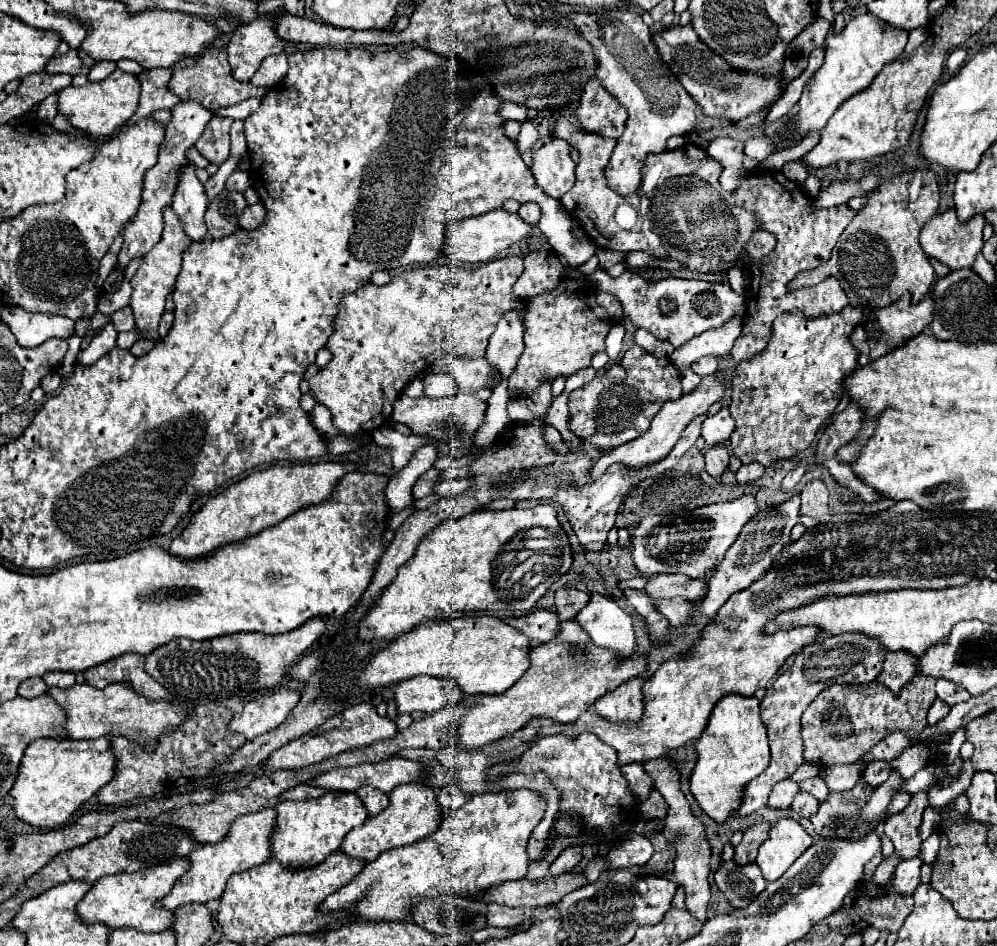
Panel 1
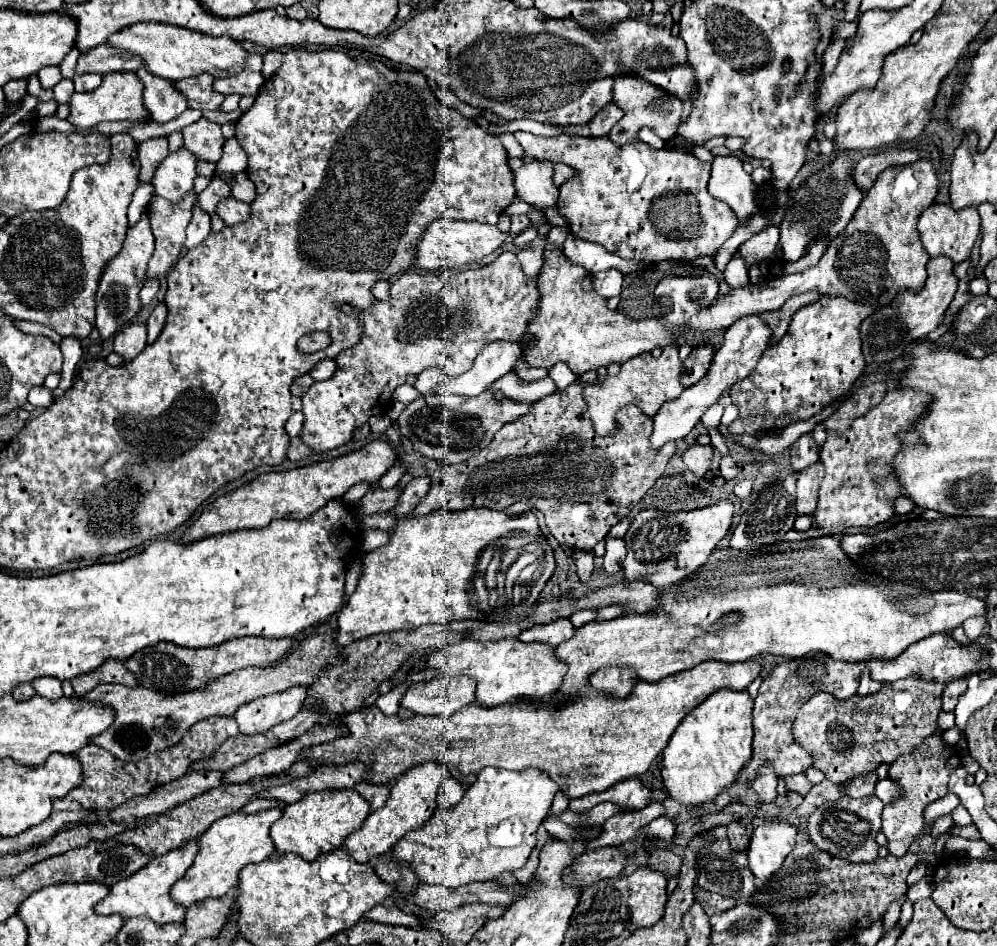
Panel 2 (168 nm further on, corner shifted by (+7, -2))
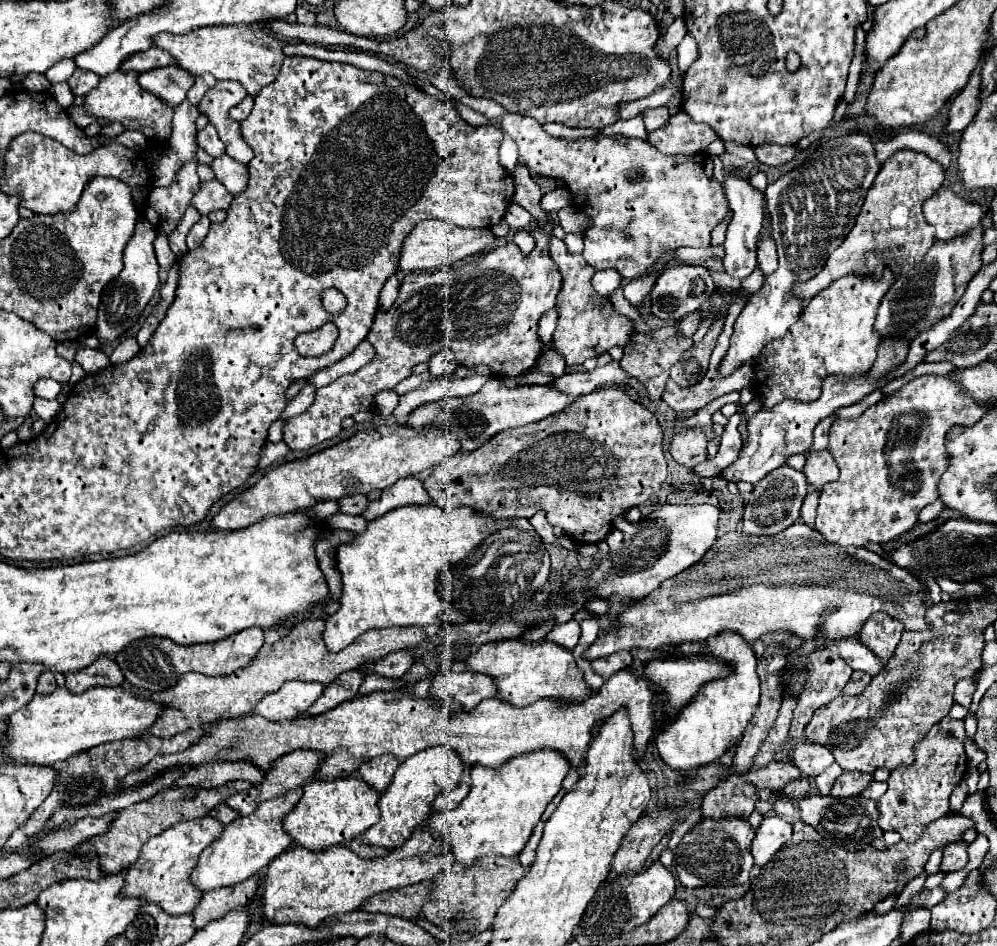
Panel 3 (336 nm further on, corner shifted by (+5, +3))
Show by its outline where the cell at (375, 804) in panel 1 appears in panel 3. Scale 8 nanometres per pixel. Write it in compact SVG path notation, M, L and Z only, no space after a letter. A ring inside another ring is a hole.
M380 756L376 760L370 760L366 764L362 764L362 768L358 768L358 774L362 776L362 780L366 784L370 784L376 792L384 794L386 788L390 786L392 782L392 776L394 776L394 770L400 762L394 758L394 756Z

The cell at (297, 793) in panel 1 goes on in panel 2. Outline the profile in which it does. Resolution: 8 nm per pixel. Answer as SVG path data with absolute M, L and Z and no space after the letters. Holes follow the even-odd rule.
M252 799L252 801L248 801L248 805L244 805L242 813L258 813L258 811L272 809L272 807L280 807L280 805L282 805L282 803L272 801L272 799Z

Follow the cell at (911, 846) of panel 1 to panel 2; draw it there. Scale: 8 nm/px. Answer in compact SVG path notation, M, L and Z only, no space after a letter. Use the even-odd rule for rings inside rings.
M942 729L932 733L932 737L928 737L928 741L924 741L912 753L898 757L890 765L888 777L892 777L898 783L902 797L884 805L882 833L888 837L888 851L894 857L904 857L904 853L908 851L914 837L922 831L922 827L926 825L924 809L948 793L948 779L956 767L960 767L960 755L954 745L948 745L942 739Z

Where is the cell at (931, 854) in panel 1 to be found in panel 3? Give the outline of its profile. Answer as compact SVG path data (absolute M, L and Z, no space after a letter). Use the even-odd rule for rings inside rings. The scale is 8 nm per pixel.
M962 780L962 784L958 784L958 788L954 788L954 792L952 792L952 796L950 796L950 812L952 812L952 814L962 808L966 796L968 796L968 788L966 788L966 782Z

